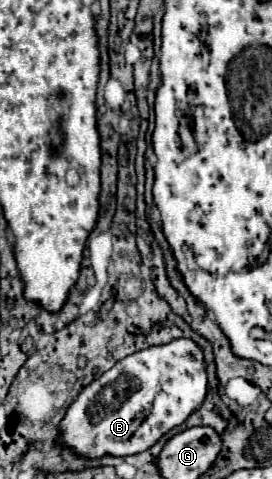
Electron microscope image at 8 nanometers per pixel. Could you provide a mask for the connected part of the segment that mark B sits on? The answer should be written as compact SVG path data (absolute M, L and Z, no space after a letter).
M186 338L134 352L86 386L60 422L58 442L80 458L132 456L182 424L206 396L202 350Z

